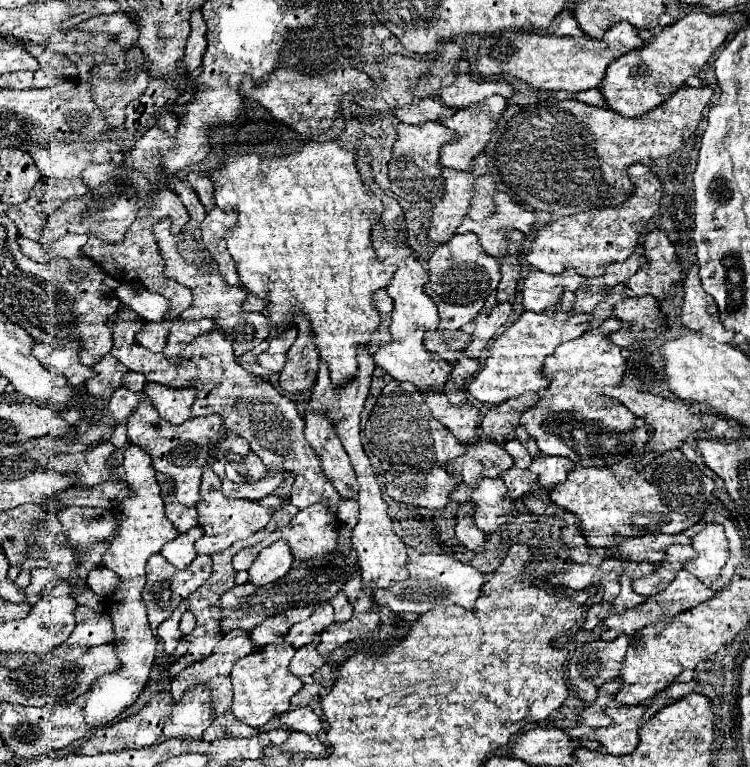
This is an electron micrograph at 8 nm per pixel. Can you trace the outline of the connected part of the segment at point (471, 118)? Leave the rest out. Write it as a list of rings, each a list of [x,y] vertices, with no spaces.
[[[489,96],[485,102],[475,104],[471,108],[463,108],[459,112],[455,112],[453,116],[445,118],[443,124],[451,130],[455,130],[459,136],[455,142],[445,144],[445,148],[441,148],[441,166],[447,166],[451,170],[459,170],[459,172],[473,172],[475,170],[475,156],[479,156],[481,152],[485,152],[485,146],[491,142],[493,132],[497,130],[497,122],[503,116],[507,106],[507,100],[503,96]]]

